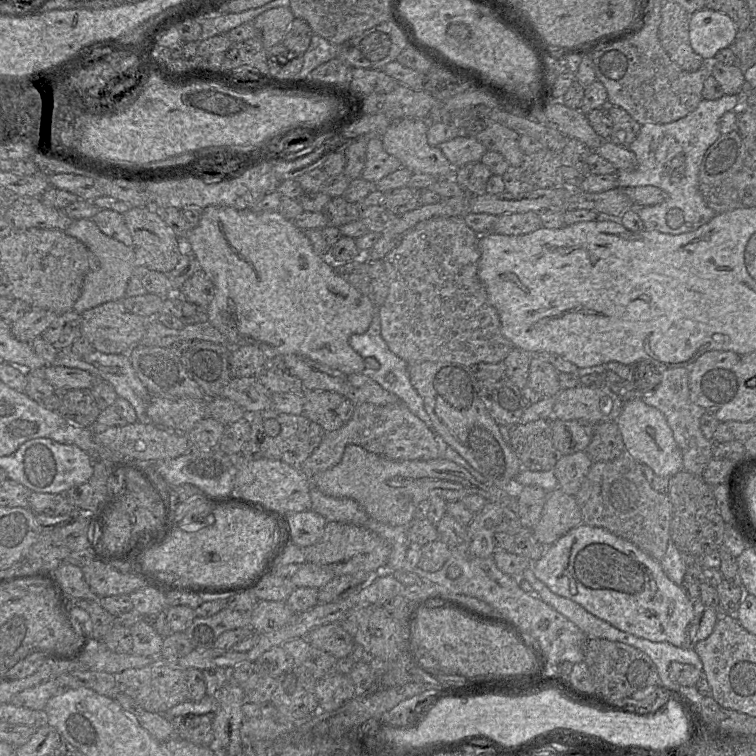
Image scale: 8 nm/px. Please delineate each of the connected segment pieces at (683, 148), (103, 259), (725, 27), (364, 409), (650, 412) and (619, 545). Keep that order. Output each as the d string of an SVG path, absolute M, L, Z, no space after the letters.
M742 92L738 95L725 94L718 100L702 99L694 111L677 121L641 126L637 138L628 147L636 155L637 168L632 171L617 171L616 174L619 188L655 186L667 193L666 200L660 204L635 207L645 230L679 235L697 230L717 215L714 210L707 206L699 190L699 168L707 149L721 136L718 128L720 117L726 112L736 111L736 108L741 104Z
M92 219L74 220L65 233L84 243L95 258L95 269L85 276L81 295L73 309L83 314L106 302L121 301L126 297L129 279L138 264L134 248L104 234Z
M702 8L690 15L690 44L705 61L713 61L719 50L729 48L737 33L734 21L721 12Z
M402 402L378 406L355 405L350 420L335 431L326 432L319 446L303 463L301 471L310 480L315 474L337 465L349 444L390 460L433 460L439 458L439 447L426 424Z
M641 396L624 402L616 422L623 438L626 454L636 462L648 466L659 476L671 477L683 470L682 454L665 416L657 408L647 405Z
M581 523L546 547L542 557L533 561L530 569L553 593L576 602L619 630L651 642L668 642L676 647L683 646L687 627L694 617L694 602L690 601L679 585L666 576L659 561L632 542L605 528Z

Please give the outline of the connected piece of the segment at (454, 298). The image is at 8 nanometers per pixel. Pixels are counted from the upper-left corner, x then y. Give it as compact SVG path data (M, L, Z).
M463 217L433 218L417 224L407 232L401 242L391 250L382 260L388 275L388 295L382 306L379 307L381 319L381 336L389 349L408 365L420 362L449 362L464 366L473 366L477 363L498 363L503 361L510 350L512 343L503 335L501 322L496 309L489 303L484 285L478 275L480 251L478 248L479 235L467 226Z

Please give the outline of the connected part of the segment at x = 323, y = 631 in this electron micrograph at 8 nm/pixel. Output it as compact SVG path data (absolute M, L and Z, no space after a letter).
M340 623L316 627L305 638L311 647L323 650L337 659L350 655L355 646L355 641Z

